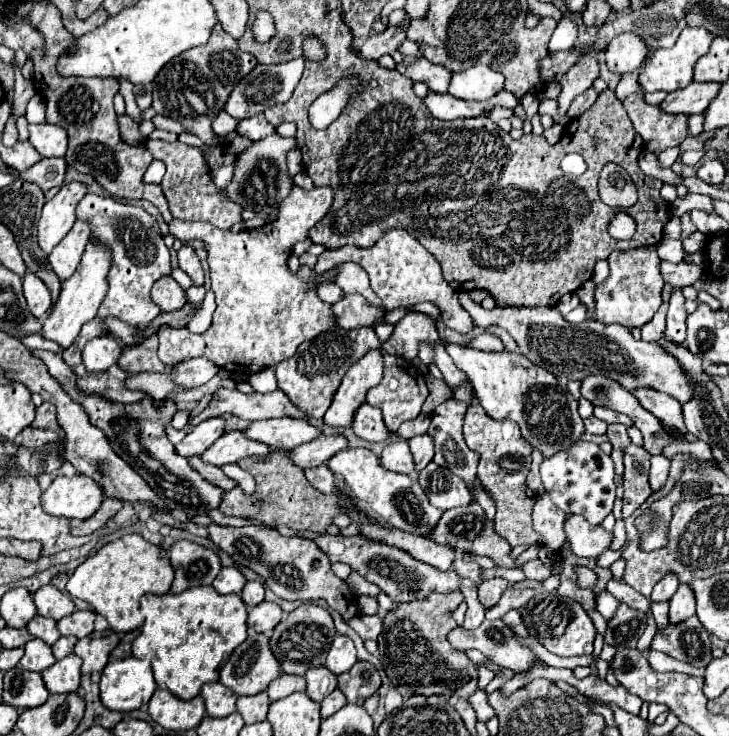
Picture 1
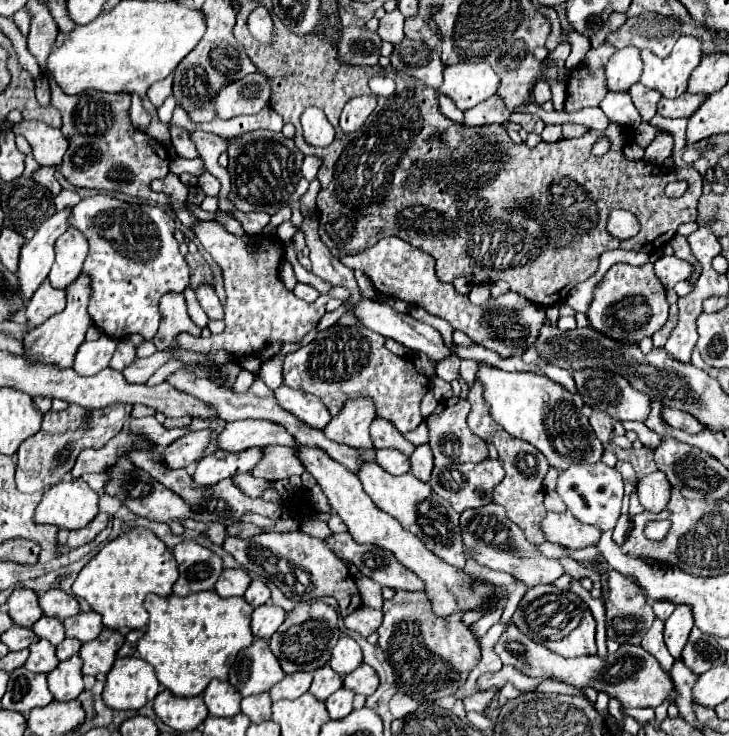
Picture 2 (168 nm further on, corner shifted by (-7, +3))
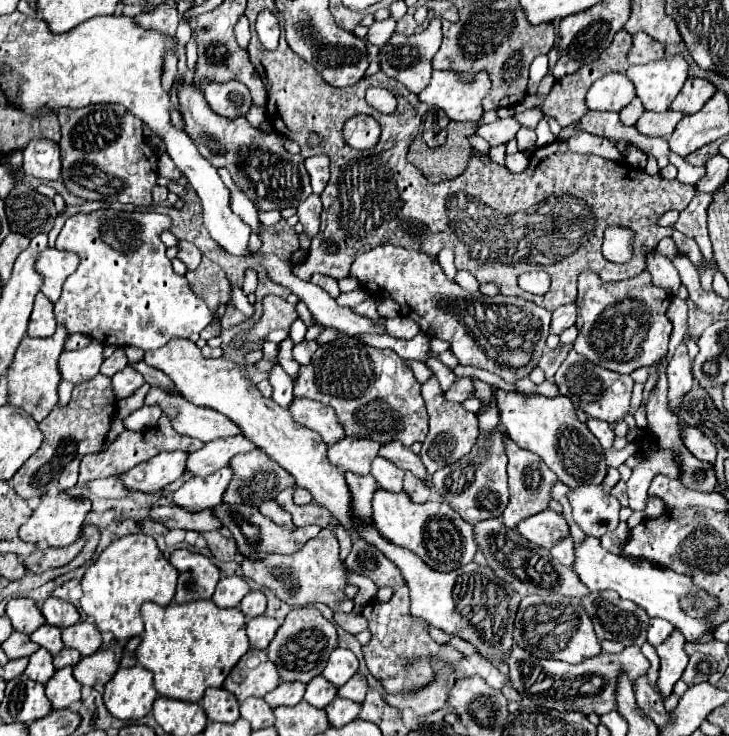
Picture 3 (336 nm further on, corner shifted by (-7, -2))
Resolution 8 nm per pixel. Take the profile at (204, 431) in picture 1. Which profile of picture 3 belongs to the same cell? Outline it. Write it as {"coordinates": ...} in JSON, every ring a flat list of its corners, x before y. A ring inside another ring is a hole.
{"coordinates":[[170,451,160,453,152,457,150,461,126,471,120,475,122,485,128,491,142,491,142,493,156,493,182,477,182,471,186,469,188,453,182,451]]}

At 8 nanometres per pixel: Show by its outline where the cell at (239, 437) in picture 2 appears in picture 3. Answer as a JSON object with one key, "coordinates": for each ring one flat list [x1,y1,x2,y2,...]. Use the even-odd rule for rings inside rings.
{"coordinates":[[228,437,228,439,216,439,206,443,200,451,194,451,188,455,186,471,194,477,206,477,208,473,214,473,228,465,228,461,238,455,252,451,254,443,246,441,246,437]]}

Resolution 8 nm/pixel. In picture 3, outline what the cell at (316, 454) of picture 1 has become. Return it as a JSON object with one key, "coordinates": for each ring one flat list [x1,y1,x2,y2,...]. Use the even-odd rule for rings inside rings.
{"coordinates":[[260,449,234,455,230,459,230,469,234,471,234,477,232,477,230,485,226,487,226,493,222,495,222,503,230,503,230,505,242,503,242,505,260,507,262,501,276,499,276,495,282,489,294,487,294,477,288,471,284,471,276,461,272,461,270,457,266,457,266,453,262,453]]}

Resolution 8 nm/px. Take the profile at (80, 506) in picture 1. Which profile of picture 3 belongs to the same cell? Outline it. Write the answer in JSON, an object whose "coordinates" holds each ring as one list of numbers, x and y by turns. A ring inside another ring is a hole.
{"coordinates":[[50,491,42,497,42,503,30,515,30,519,20,527,20,539,28,543,46,541,50,547,66,547,78,539,88,511,90,511,88,499,70,497,68,493,62,493,62,491]]}

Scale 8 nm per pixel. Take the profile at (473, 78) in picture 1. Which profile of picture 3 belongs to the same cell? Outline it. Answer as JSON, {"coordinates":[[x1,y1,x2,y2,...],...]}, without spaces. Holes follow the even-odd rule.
{"coordinates":[[434,71,432,79,418,99,428,107,442,109,450,121,480,121,482,99,490,89,490,79,486,73,478,73,474,83,464,83,460,73]]}

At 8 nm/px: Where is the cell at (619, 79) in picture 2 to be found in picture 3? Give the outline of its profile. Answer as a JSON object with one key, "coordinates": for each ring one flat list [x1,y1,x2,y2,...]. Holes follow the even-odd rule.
{"coordinates":[[610,73,598,79,586,93,590,111,622,111,636,97,634,85,624,73]]}

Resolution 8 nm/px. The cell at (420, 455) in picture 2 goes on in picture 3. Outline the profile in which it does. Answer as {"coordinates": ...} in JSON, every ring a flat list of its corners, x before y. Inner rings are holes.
{"coordinates":[[410,471,404,475,404,487,402,491,406,491,406,495,414,501,414,503,426,503,432,495,430,487,426,487,418,477,414,477]]}

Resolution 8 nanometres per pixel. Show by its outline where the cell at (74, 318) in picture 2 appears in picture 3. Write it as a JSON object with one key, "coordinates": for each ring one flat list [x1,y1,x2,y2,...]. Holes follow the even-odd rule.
{"coordinates":[[58,325,56,333,48,339,32,339,24,337,18,351,14,355,14,361,8,369,6,381,8,381,8,403,12,407,24,409,30,417,34,417,36,423,40,423,58,403,58,383,60,383,60,371,58,371,58,357,62,353,64,341,68,333,62,325]]}

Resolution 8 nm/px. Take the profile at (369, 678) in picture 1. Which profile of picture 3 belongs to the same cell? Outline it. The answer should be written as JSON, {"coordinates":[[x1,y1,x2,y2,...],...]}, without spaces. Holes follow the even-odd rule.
{"coordinates":[[356,673,346,685,338,687,338,697,346,697,346,699,352,699,354,703,362,703,366,697,366,691,368,691,366,677]]}

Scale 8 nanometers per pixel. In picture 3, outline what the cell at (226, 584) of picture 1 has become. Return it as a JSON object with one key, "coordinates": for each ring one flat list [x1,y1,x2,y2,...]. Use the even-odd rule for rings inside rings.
{"coordinates":[[222,577,216,585,216,591,212,595,212,601,218,607,238,607,242,597,250,591,248,583,242,577]]}

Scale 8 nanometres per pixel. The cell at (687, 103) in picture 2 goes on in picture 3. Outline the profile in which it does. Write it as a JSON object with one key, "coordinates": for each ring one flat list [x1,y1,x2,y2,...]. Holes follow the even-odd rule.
{"coordinates":[[646,111,636,121,634,127,638,129,638,133,642,133,646,137,668,137,682,117,684,115,678,111,662,111,662,113]]}

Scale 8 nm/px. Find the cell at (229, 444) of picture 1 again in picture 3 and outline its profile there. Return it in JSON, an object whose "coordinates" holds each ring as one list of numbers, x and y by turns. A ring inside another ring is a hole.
{"coordinates":[[222,467,208,477,192,477,172,495,172,503,186,511,214,509,222,501,230,477,232,471,228,467]]}

